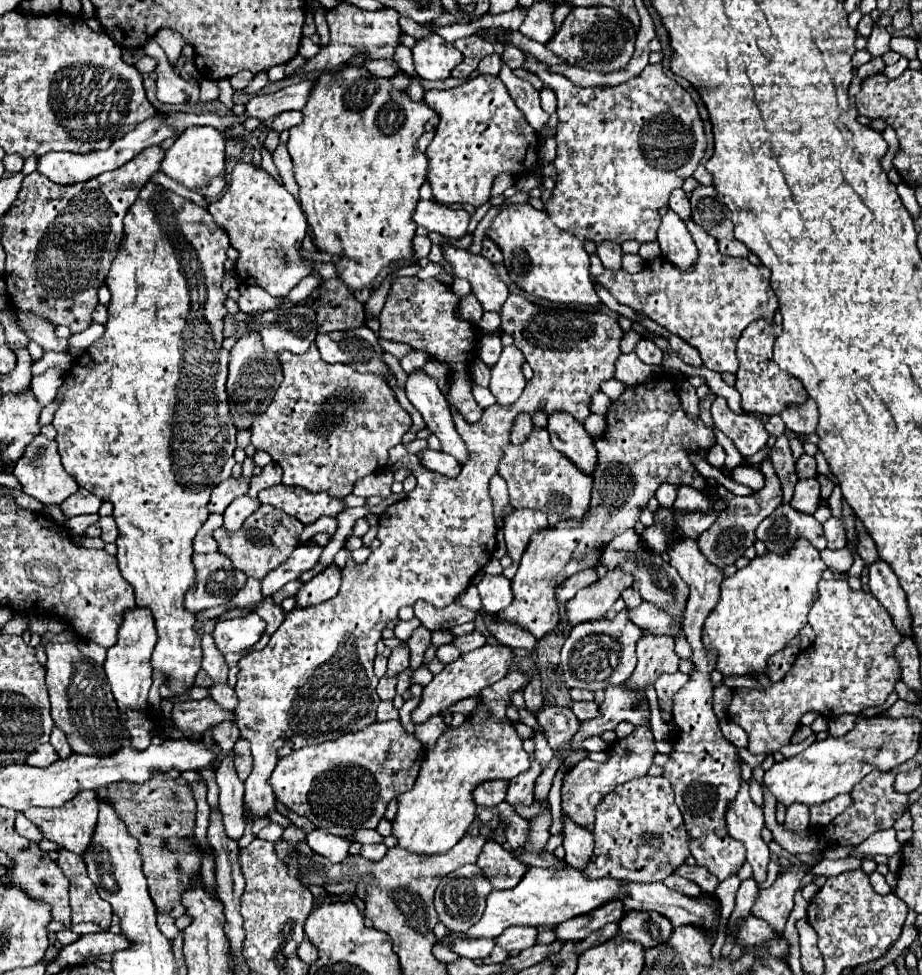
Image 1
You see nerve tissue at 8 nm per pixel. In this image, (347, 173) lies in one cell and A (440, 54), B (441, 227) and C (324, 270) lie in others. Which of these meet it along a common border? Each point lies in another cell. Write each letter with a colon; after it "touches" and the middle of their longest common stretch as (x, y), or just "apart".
A: apart
B: touches (413, 213)
C: touches (336, 270)

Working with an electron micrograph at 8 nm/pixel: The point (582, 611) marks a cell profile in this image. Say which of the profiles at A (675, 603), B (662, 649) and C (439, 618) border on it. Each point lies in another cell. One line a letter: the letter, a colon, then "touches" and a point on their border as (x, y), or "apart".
A: touches (624, 572)
B: apart
C: apart

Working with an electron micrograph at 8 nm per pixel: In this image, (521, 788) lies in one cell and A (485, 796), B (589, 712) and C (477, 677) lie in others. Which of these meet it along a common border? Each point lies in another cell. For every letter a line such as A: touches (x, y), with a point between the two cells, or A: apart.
A: touches (507, 790)
B: apart
C: apart

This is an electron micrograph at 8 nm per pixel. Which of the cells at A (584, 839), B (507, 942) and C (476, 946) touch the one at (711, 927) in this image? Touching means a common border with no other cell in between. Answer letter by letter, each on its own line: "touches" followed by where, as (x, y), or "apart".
A: touches (573, 867)
B: touches (515, 925)
C: touches (474, 937)

